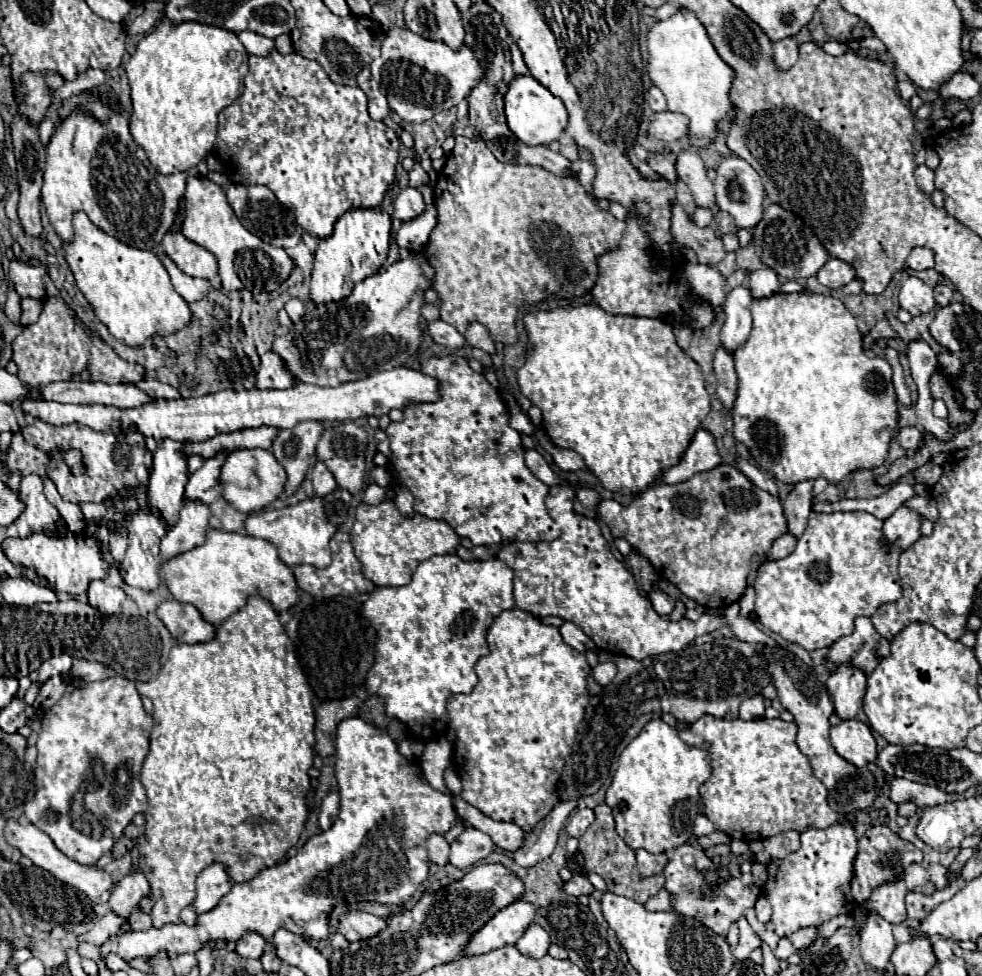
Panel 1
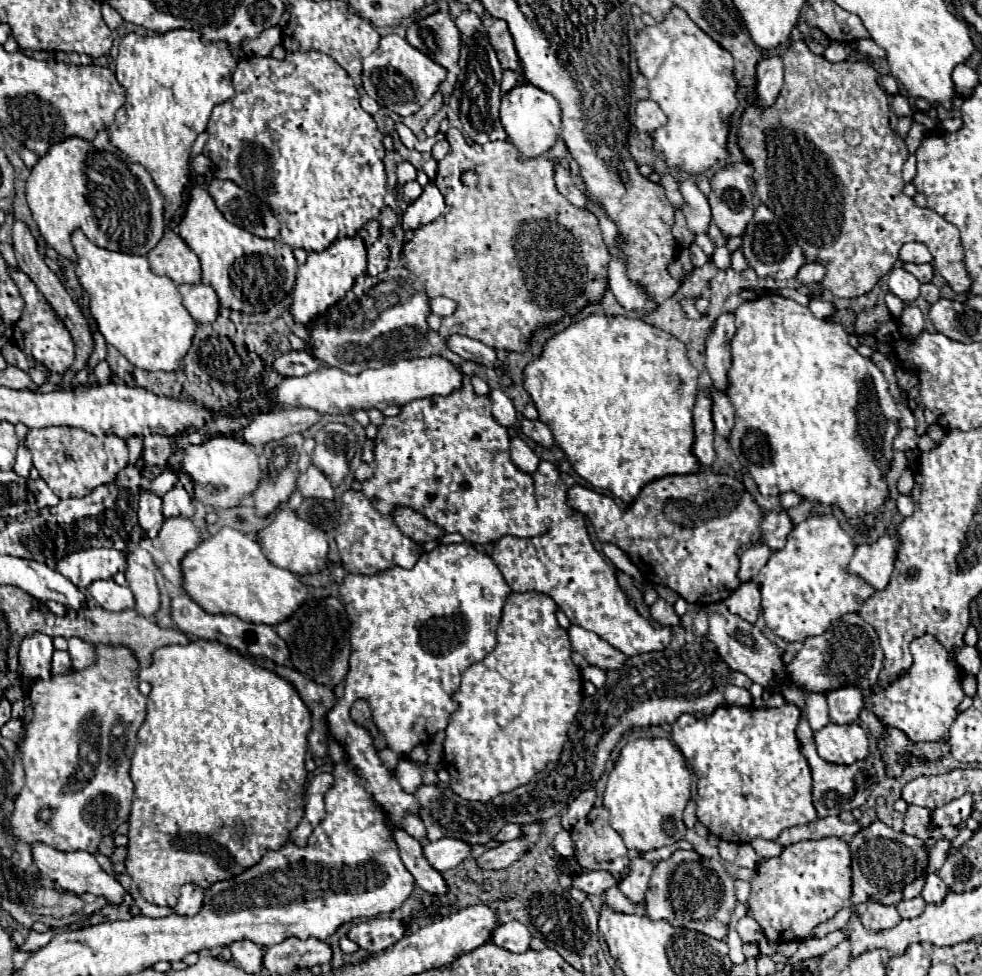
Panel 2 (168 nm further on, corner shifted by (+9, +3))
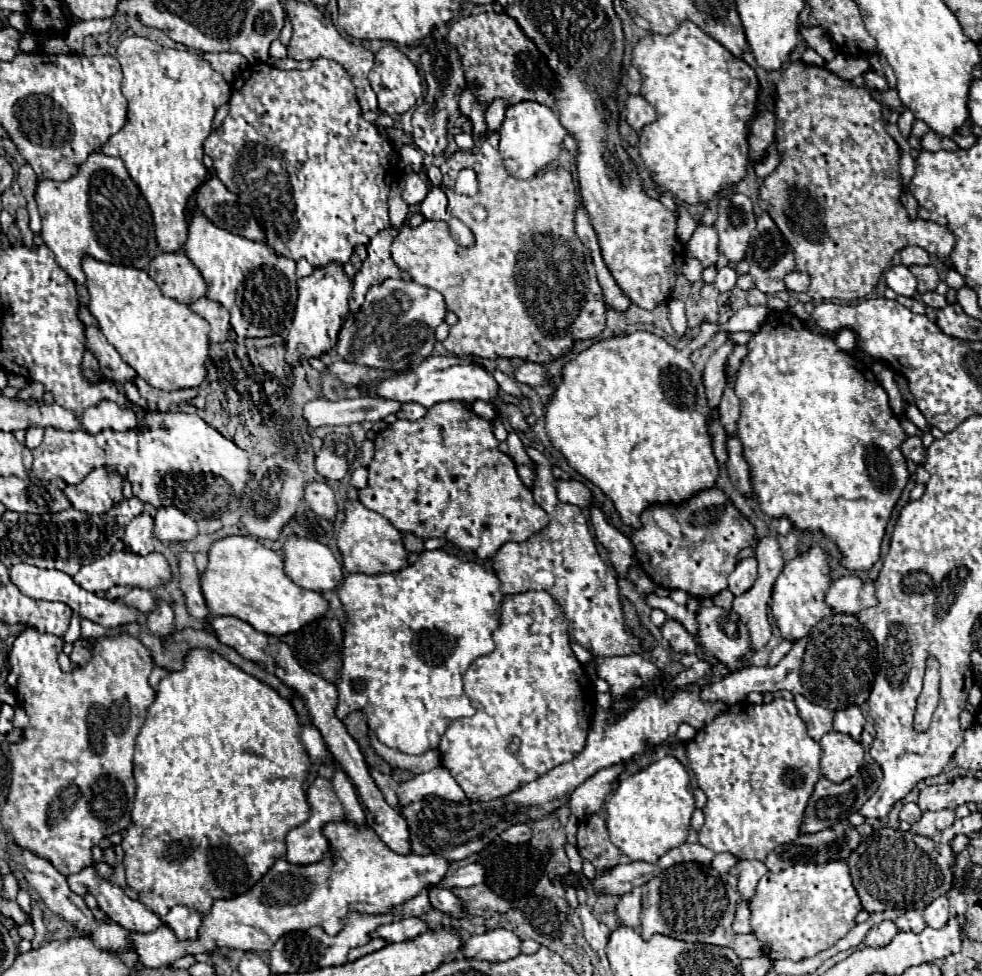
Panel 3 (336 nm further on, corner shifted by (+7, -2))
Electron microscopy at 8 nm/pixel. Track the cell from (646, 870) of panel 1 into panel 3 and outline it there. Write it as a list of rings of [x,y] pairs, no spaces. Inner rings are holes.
[[[633,888],[625,896],[621,896],[613,912],[615,912],[615,916],[617,916],[621,926],[639,928],[639,918],[641,918],[641,888]]]

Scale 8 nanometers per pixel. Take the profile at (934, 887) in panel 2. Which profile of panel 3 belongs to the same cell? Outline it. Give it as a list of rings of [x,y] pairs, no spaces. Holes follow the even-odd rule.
[[[939,896],[923,910],[923,918],[931,928],[943,928],[949,920],[949,900],[947,896]]]

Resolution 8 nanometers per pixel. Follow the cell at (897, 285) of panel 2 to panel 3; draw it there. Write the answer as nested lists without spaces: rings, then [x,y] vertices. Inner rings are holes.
[[[903,264],[891,266],[885,274],[885,282],[895,294],[901,294],[901,296],[915,296],[917,292],[917,280]]]

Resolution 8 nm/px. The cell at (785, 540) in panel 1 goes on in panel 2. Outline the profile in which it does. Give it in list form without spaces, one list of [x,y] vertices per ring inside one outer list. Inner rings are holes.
[[[761,543],[761,545],[753,545],[749,549],[745,549],[745,553],[741,555],[741,569],[739,569],[739,579],[741,581],[749,581],[753,579],[761,567],[767,563],[767,559],[771,557],[771,549]]]

